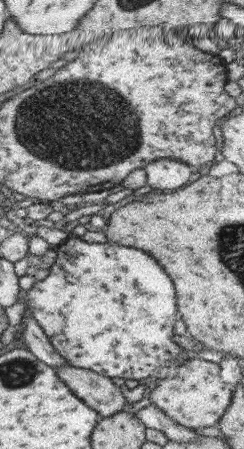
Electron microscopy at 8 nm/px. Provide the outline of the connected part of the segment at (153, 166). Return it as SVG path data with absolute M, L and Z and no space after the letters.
M154 161L148 165L145 165L145 183L148 184L152 191L154 189L164 189L164 191L172 191L172 189L178 189L182 187L188 177L194 173L190 171L188 165L184 163L178 163L178 161Z

